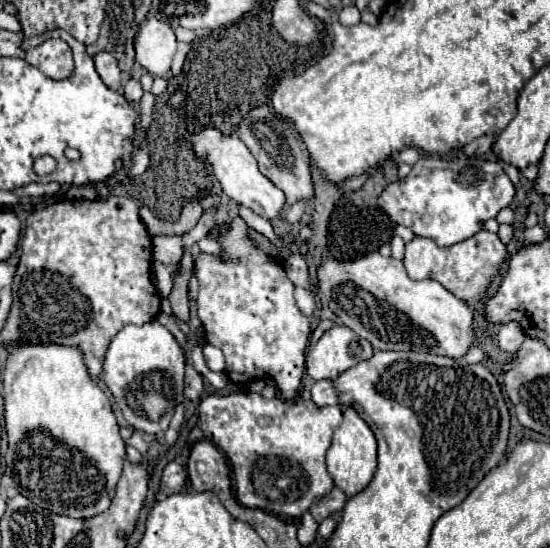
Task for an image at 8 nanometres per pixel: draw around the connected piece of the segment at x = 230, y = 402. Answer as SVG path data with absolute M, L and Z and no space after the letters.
M234 393L226 397L208 395L198 407L200 427L208 441L224 451L232 465L236 497L246 507L256 507L276 515L300 517L316 499L328 495L334 481L326 469L326 449L330 447L332 431L342 423L340 407L316 407L310 399L282 401L280 397L264 399L258 393Z

